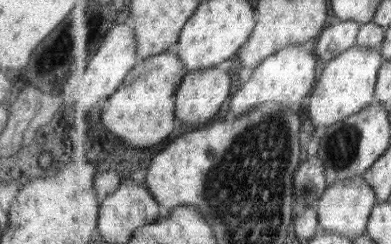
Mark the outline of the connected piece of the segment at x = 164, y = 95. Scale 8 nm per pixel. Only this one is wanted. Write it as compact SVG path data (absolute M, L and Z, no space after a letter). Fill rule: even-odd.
M164 53L143 59L122 88L104 102L104 124L132 146L154 146L168 140L180 125L178 93L190 72L178 54Z

